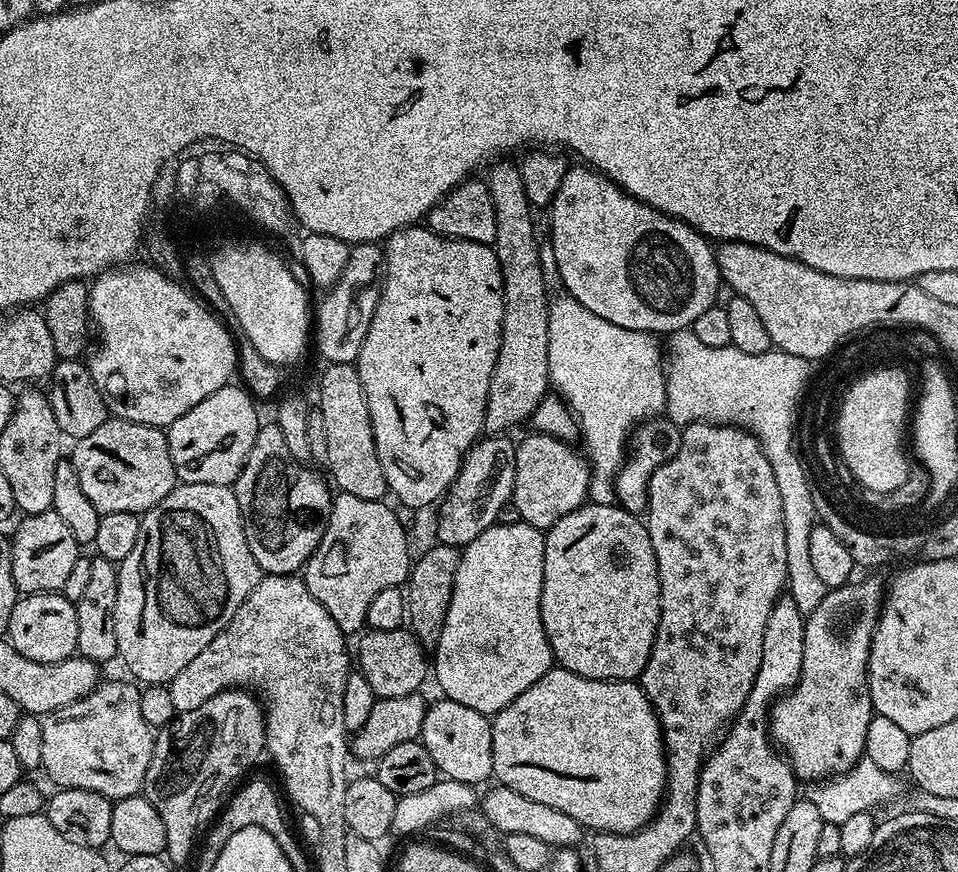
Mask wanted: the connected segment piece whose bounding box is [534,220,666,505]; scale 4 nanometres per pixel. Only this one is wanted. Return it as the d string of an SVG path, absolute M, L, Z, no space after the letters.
M536 221L534 238L538 242L550 326L549 381L575 415L581 439L584 438L592 474L587 501L596 505L614 504L617 503L616 475L626 459L633 430L665 409L664 354L651 333L627 330L591 313L566 290L558 272L549 221Z

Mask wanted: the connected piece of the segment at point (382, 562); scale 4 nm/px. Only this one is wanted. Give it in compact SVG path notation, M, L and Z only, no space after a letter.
M340 492L332 501L330 518L326 530L322 534L322 542L314 550L314 554L302 569L304 584L326 606L330 618L338 622L338 626L346 634L359 633L367 625L370 602L374 602L377 594L387 588L400 588L412 571L414 552L408 549L409 529L403 528L391 503L384 500L367 500L354 498L354 494Z

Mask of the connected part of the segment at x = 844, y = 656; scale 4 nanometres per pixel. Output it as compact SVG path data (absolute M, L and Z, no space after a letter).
M858 580L831 589L816 609L807 613L800 677L794 687L779 697L770 709L770 739L800 782L841 776L864 756L866 730L874 715L868 693L868 659L872 635L876 633L876 624L880 621L882 605L886 600L886 584L880 580Z

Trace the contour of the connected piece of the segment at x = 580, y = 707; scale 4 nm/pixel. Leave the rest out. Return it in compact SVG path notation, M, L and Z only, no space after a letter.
M554 666L534 686L522 690L514 702L510 702L502 711L491 717L492 722L492 753L494 766L492 776L503 787L518 790L526 798L534 798L534 802L543 802L546 806L554 806L554 810L562 810L562 814L570 814L574 822L578 822L581 829L592 828L598 832L637 832L645 828L660 809L660 802L664 799L664 789L668 786L668 763L664 757L664 735L660 732L660 720L651 702L646 698L644 689L636 680L591 680L585 676L574 674L570 670Z

